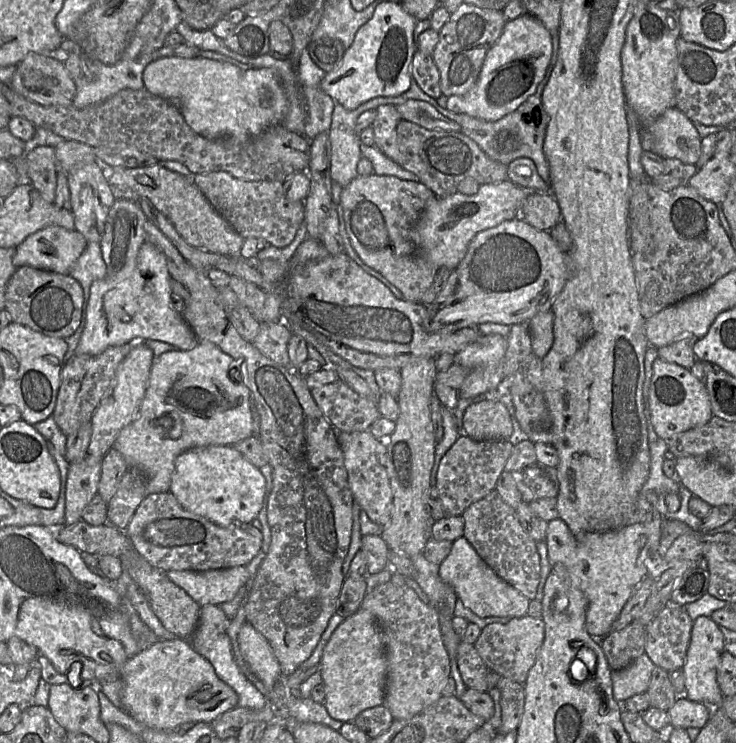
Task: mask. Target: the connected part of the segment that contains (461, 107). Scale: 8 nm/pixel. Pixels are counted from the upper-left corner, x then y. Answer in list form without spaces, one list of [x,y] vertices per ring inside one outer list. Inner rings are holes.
[[[526,13],[507,22],[500,37],[488,51],[475,85],[465,94],[448,97],[446,109],[490,122],[503,118],[517,110],[529,96],[536,92],[546,74],[551,55],[552,36],[536,17]]]

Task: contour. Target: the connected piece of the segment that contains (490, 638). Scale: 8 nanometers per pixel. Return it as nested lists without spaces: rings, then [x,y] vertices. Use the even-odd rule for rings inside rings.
[[[526,614],[523,617],[511,618],[505,624],[491,623],[484,626],[473,645],[489,670],[517,683],[523,683],[535,662],[537,652],[543,643],[544,634],[543,620]]]

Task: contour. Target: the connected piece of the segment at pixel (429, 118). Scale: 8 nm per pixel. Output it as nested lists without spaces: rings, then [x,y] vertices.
[[[409,99],[397,105],[396,108],[403,120],[413,122],[423,128],[461,132],[460,124],[445,117],[425,101]]]

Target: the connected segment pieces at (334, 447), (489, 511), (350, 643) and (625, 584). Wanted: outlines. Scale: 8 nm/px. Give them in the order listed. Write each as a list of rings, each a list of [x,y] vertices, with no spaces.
[[[187,264],[182,284],[190,296],[183,313],[184,319],[199,342],[217,346],[242,366],[260,417],[260,441],[273,469],[273,488],[267,512],[271,544],[257,570],[246,604],[246,618],[269,642],[280,664],[281,676],[289,676],[315,649],[330,617],[336,611],[345,579],[342,565],[351,537],[353,496],[343,454],[337,442],[339,431],[324,416],[305,381],[290,371],[292,368],[272,361],[243,339],[228,319],[218,289],[206,272]]]
[[[493,489],[468,506],[461,515],[464,519],[463,536],[484,562],[523,596],[535,598],[540,576],[539,554],[536,542],[523,530],[516,510],[506,504]]]
[[[359,608],[343,619],[324,647],[320,669],[328,714],[343,723],[352,722],[364,710],[383,705],[387,661],[385,644],[375,616]]]
[[[560,518],[547,523],[545,542],[551,568],[561,564],[573,586],[585,595],[588,602],[585,628],[593,639],[600,641],[611,632],[612,624],[623,606],[640,581],[652,570],[646,528],[638,522],[616,530],[575,536]]]

